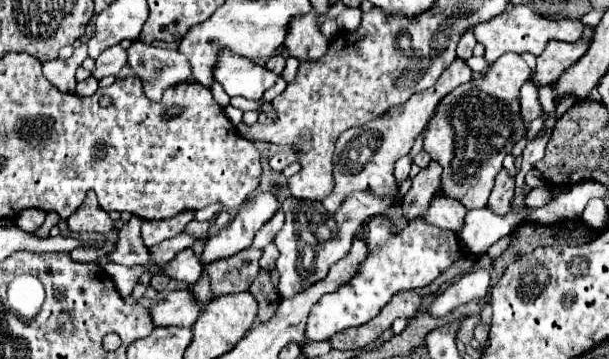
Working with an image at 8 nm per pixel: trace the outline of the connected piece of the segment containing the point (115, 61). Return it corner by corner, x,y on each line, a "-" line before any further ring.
112,45
112,49
106,49
98,59
92,75
96,79
102,79
106,75
118,75
120,69
126,65
126,51
120,45

